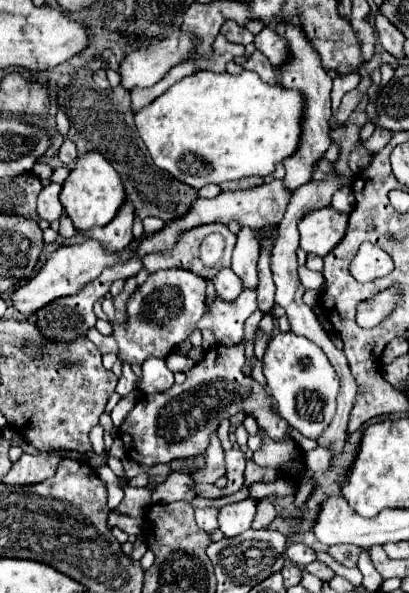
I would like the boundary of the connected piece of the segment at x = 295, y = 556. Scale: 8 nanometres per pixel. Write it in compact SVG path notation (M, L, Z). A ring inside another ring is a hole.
M290 544L288 550L286 550L286 556L298 568L302 568L302 566L306 566L306 564L316 560L314 550L310 546L306 546L306 544Z

